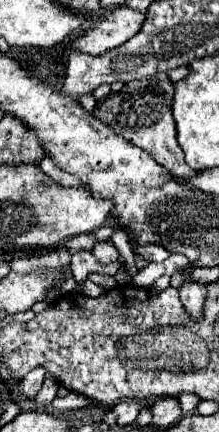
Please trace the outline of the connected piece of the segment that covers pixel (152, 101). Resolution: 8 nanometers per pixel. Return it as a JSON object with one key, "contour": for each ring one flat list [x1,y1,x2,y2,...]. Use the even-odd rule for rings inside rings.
{"contour":[[159,73,145,79,135,79,123,85,119,93,111,93,97,103,93,115,123,135,131,145,147,151,159,165,169,169,173,175,193,175,193,171,183,161,183,151,175,137,175,119,173,119,173,95,175,83,167,73]]}

